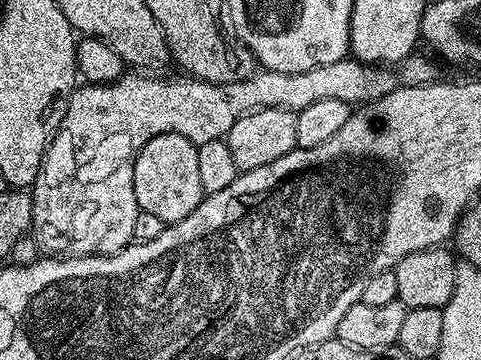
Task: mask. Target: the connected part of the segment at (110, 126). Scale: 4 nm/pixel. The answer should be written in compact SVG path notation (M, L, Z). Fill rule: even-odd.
M419 52L403 59L398 67L400 79L391 70L394 69L383 64L368 64L348 56L340 62L309 68L309 72L286 74L260 69L259 74L251 74L248 78L236 76L225 84L213 84L190 76L155 78L159 76L147 72L124 72L110 82L80 85L71 94L55 139L47 146L37 180L29 187L33 200L33 239L38 249L47 256L118 254L132 245L133 223L140 212L133 192L133 164L143 145L153 140L153 136L180 134L200 146L209 140L226 139L229 128L233 128L241 116L250 114L252 110L273 107L298 112L301 108L309 108L309 104L316 100L366 104L393 92L400 83L404 86L426 86L440 77L438 68L429 59L422 58Z

